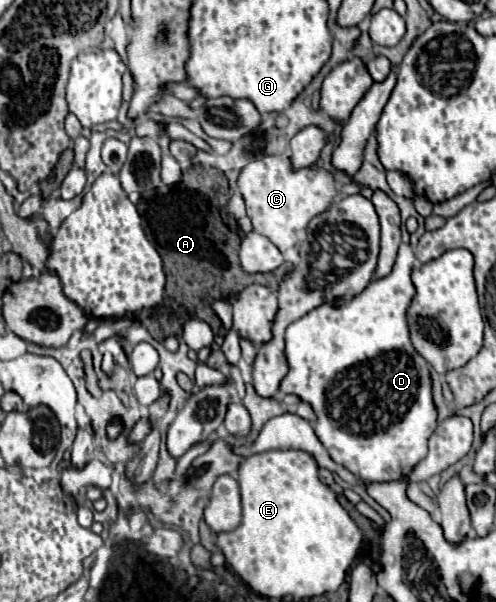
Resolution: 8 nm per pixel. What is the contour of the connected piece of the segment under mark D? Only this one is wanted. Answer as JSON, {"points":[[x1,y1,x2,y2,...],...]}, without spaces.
{"points":[[400,244,398,258,388,276,374,278,366,290,346,304,336,306,334,302,324,302,288,324,284,334,288,374,280,386,282,394,294,394,314,408,318,416,314,432,330,458,364,482,388,482,408,476,428,452,428,438,436,430,438,410,432,398,430,370,408,338,406,310,416,296,416,288,410,280,412,266,414,252,410,244]]}

